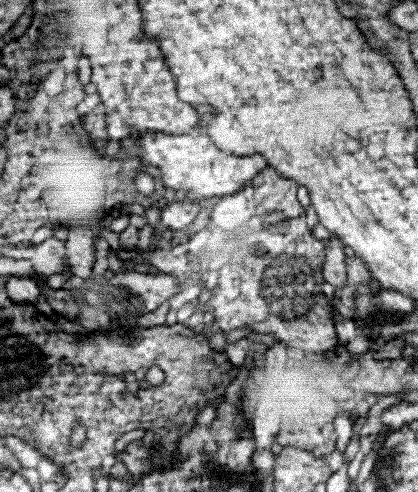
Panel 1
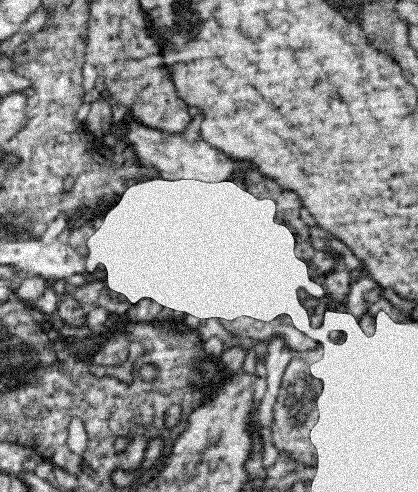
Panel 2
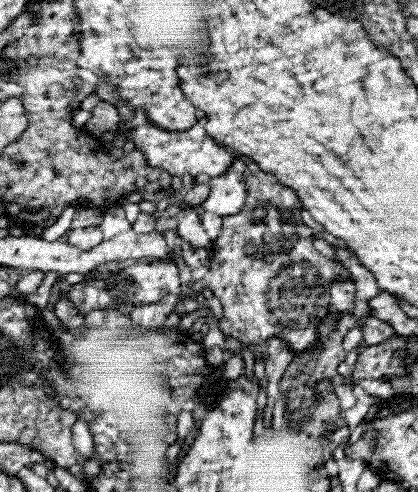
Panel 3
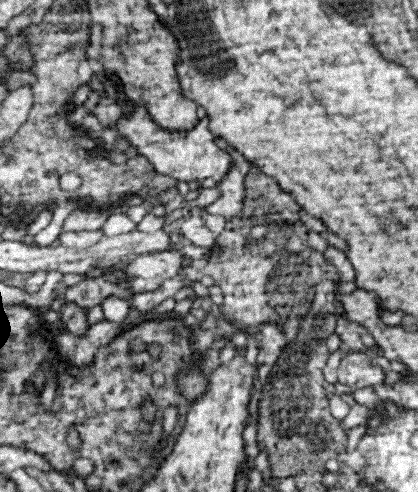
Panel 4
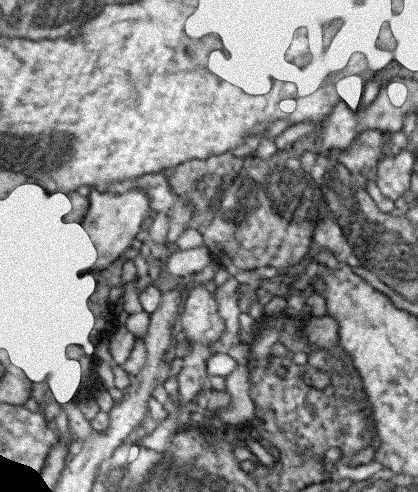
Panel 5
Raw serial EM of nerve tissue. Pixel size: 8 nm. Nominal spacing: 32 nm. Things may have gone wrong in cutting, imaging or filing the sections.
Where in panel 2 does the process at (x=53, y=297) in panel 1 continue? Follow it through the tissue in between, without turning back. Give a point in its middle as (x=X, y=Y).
(x=72, y=315)

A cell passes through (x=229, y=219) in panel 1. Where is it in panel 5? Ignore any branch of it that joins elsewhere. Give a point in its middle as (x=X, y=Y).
(x=154, y=186)

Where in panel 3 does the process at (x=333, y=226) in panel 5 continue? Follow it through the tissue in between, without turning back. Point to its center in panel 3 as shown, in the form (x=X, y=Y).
(x=279, y=356)

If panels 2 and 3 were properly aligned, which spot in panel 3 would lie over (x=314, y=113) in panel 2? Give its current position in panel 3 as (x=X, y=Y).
(x=311, y=113)

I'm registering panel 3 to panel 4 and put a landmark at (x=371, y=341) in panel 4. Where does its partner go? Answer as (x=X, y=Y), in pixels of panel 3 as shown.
(x=394, y=335)

